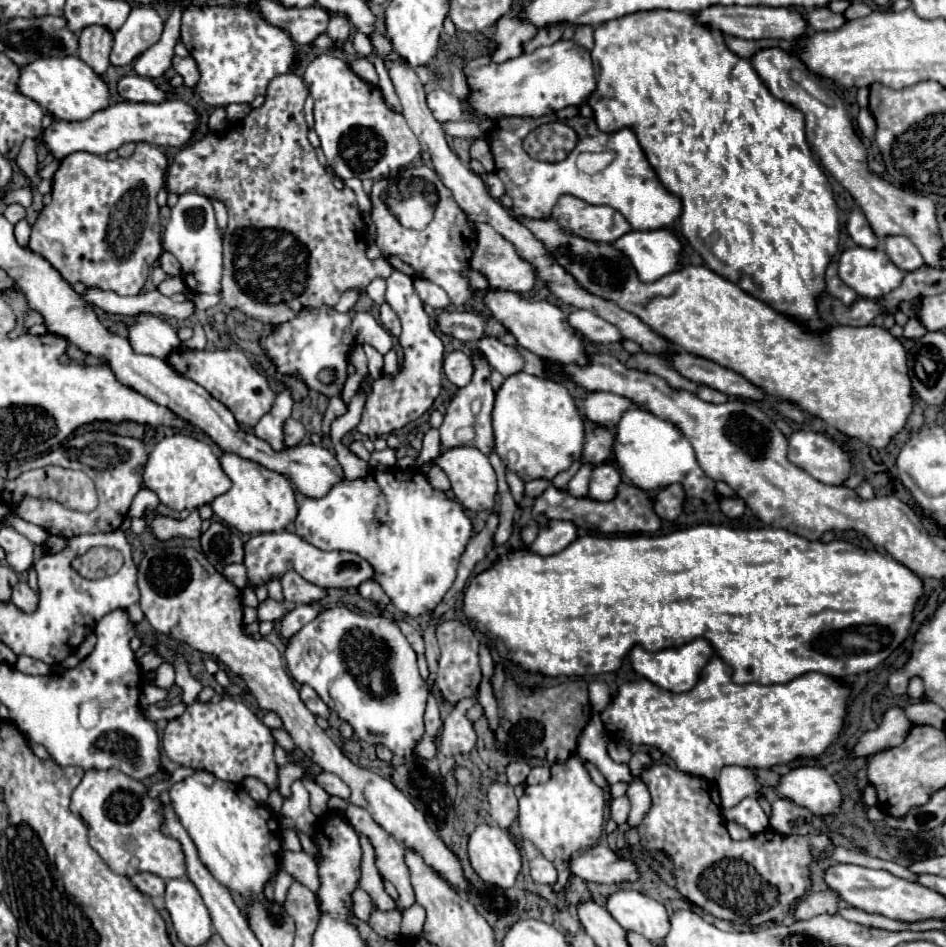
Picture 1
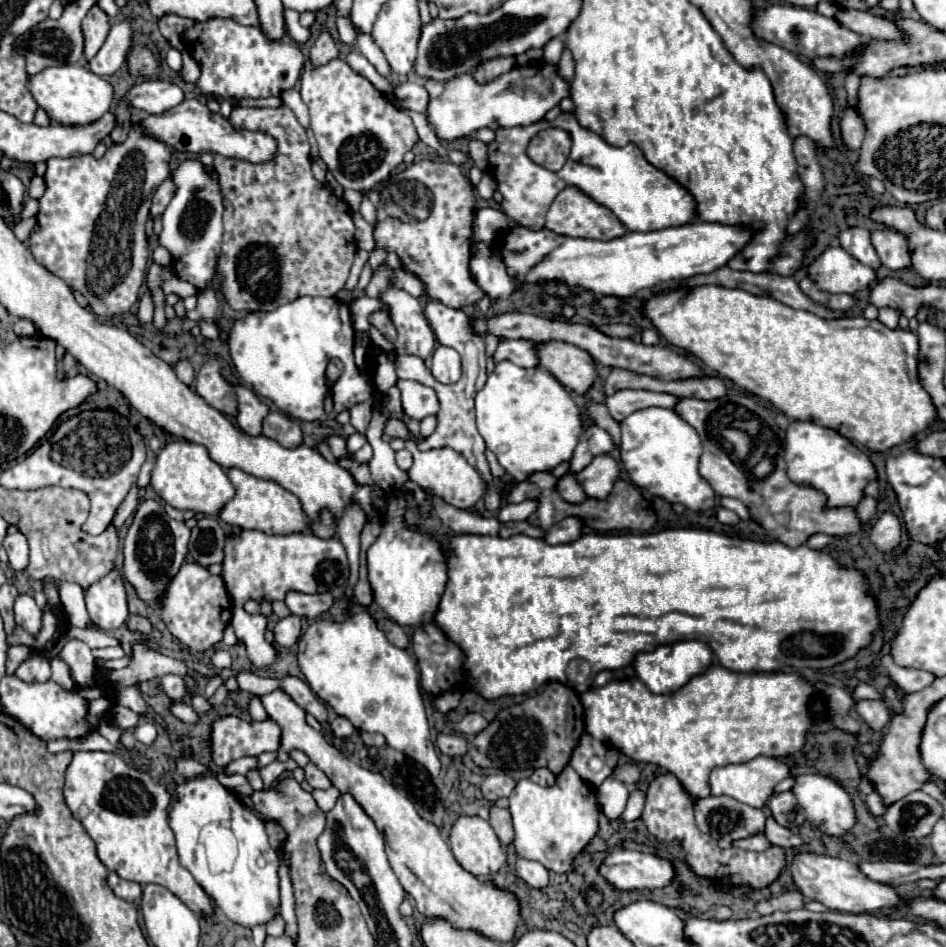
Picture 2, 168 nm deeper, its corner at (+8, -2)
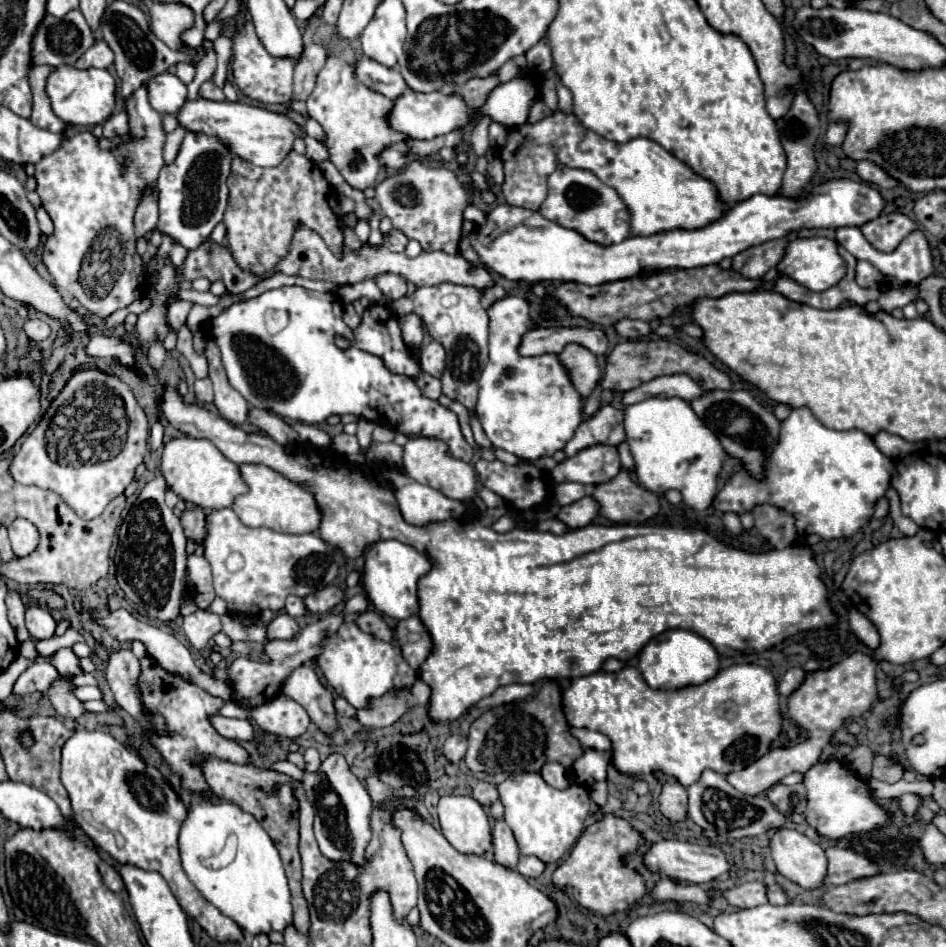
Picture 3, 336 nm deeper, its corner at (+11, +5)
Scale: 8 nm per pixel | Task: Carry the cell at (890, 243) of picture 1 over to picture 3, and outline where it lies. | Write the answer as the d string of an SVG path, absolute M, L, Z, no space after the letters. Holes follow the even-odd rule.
M883 214L863 224L861 232L873 248L881 252L893 252L915 228L917 224L905 214Z

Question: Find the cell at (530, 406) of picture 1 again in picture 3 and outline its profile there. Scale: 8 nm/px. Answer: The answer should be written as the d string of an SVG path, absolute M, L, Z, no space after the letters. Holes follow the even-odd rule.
M505 296L505 298L497 300L497 302L487 310L487 314L489 314L489 362L487 362L487 366L485 366L485 370L483 370L481 378L479 378L479 400L477 400L477 416L479 416L479 420L481 420L481 426L483 426L487 438L491 440L491 444L493 444L495 448L507 450L507 452L515 454L517 458L523 458L523 460L537 460L537 458L543 458L543 456L553 456L557 450L563 450L563 448L565 448L567 440L571 440L571 436L575 434L575 428L581 424L581 420L583 420L583 398L579 396L579 392L577 392L575 386L571 384L571 378L569 378L569 374L567 374L567 368L561 364L561 360L559 360L557 354L541 354L541 356L533 356L533 358L525 358L525 356L519 354L519 346L521 346L523 334L529 332L529 330L533 330L533 328L537 328L535 322L533 322L531 316L529 316L529 302L527 302L525 298L519 298L519 296Z

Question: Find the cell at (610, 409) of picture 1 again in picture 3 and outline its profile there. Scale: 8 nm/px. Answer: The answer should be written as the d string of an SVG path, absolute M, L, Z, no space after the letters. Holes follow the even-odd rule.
M671 374L671 376L659 376L653 378L647 384L641 384L639 388L633 388L631 392L623 394L623 404L637 404L641 400L653 398L653 396L677 396L683 400L697 400L705 396L707 392L691 380L687 374Z

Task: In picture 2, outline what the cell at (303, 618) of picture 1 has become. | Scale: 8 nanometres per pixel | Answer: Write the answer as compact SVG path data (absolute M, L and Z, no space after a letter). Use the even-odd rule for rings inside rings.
M288 615L288 617L280 619L274 627L274 641L280 647L294 645L300 635L302 635L302 621L298 615Z

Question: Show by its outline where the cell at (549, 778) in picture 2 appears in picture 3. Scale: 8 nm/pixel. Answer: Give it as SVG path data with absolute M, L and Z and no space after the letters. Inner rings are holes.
M545 764L541 770L541 776L549 786L553 786L557 790L565 790L571 784L567 768L563 768L561 764Z

